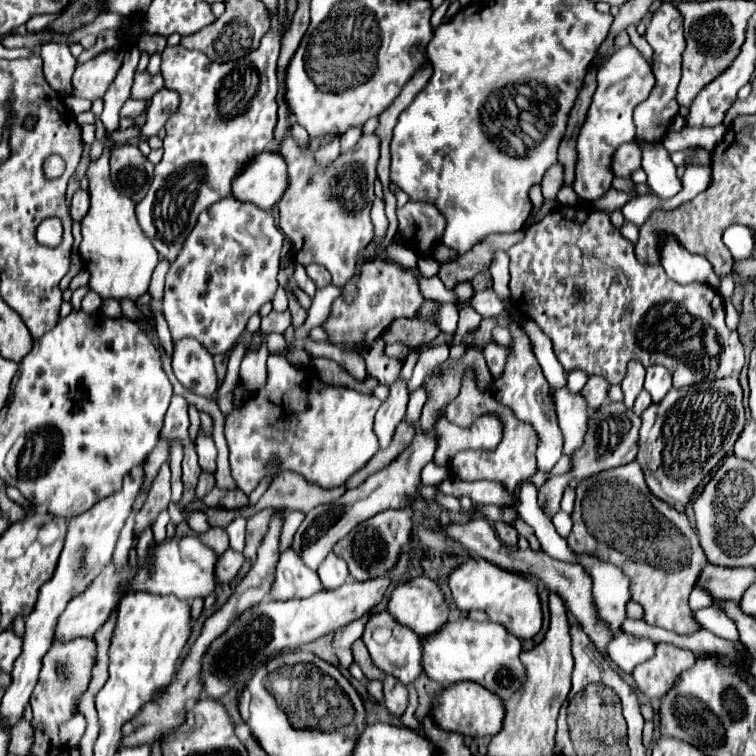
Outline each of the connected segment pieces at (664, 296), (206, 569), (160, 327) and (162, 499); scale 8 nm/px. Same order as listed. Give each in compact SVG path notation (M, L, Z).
M557 205L539 223L531 225L525 239L507 253L511 259L511 299L513 303L525 305L529 319L551 337L565 371L581 369L587 375L601 375L609 383L621 383L627 363L637 359L645 367L667 367L673 375L673 387L681 389L701 381L737 377L745 365L743 345L725 325L723 299L717 291L701 283L679 285L665 275L659 263L641 265L635 255L635 243L627 241L611 225L607 213Z
M185 535L185 537L165 537L165 541L153 541L149 547L149 565L145 567L131 567L131 559L117 569L117 565L111 561L89 587L73 597L69 601L67 609L59 617L55 639L73 639L73 637L89 637L97 633L109 619L109 615L117 609L123 595L129 591L133 593L153 593L153 595L175 595L179 599L195 599L195 597L207 597L215 591L215 561L217 555L213 549L203 545L197 537Z
M152 306L152 312L155 317L155 329L157 329L157 335L159 335L159 343L171 355L171 333L169 333L169 327L163 321L163 314L159 309Z
M165 461L165 465L161 465L161 471L153 483L153 489L141 509L141 513L137 515L137 521L135 521L135 531L143 531L147 525L153 525L155 523L155 517L161 509L165 509L171 501L171 471L169 471L169 461Z

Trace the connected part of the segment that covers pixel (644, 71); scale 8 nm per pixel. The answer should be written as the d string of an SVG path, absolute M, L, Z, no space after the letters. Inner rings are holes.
M621 47L613 53L597 71L597 91L593 95L593 103L587 111L587 119L581 125L577 137L577 165L575 165L575 181L573 191L585 201L597 201L611 189L613 169L611 161L621 143L635 139L633 125L633 109L645 101L655 85L655 77L651 73L649 63L641 57L641 53L631 47Z

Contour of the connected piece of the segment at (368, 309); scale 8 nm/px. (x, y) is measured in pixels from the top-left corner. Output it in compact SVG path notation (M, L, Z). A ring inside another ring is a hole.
M369 259L363 265L363 273L359 277L357 285L357 297L347 303L343 297L337 297L331 303L331 313L321 325L329 337L329 343L333 345L347 345L347 347L363 347L371 345L375 339L383 335L383 331L399 317L415 317L417 309L423 303L423 295L419 291L419 285L415 281L417 269L411 269L403 273L399 267L381 261L381 259Z

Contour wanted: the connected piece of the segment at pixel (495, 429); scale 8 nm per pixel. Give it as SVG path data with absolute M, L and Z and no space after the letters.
M445 411L435 421L437 453L435 463L447 465L451 457L463 449L495 449L501 439L501 421L495 414L480 416L469 428L457 427L447 421Z

